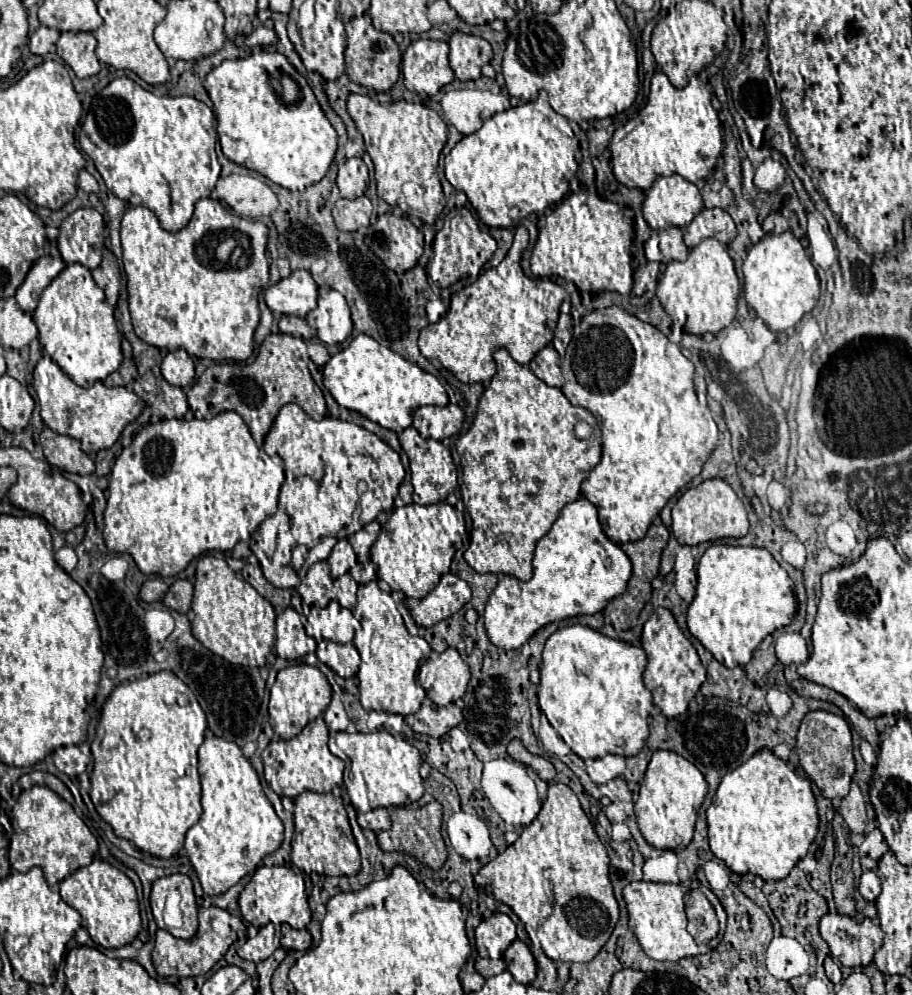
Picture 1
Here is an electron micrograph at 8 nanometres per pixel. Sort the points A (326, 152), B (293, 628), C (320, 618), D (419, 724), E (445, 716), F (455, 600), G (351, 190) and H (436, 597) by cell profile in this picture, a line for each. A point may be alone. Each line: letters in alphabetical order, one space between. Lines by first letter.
A
B
C
D E
F H
G

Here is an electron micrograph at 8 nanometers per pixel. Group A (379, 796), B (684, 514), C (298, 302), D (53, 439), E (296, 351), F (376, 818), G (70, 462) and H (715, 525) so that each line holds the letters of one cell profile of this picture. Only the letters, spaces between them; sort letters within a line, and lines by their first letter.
A
B H
C
D G
E
F

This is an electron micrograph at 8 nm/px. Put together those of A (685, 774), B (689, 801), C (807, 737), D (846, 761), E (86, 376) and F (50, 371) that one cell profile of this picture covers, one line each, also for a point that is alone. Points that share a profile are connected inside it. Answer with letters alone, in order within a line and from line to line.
A B
C D
E
F

